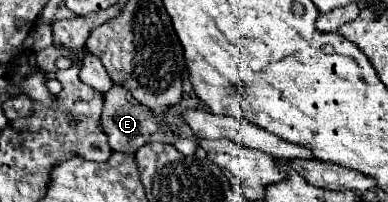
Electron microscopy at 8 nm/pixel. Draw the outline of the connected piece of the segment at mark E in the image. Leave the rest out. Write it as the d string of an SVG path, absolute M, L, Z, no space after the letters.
M113 85L113 89L107 91L103 97L105 97L105 105L103 105L101 123L103 123L103 129L105 129L107 137L109 137L111 149L127 153L127 155L135 155L137 149L143 143L147 143L147 139L161 127L163 117L155 117L155 113L151 113L151 109L137 103L133 99L133 95L129 91L125 91L125 87Z

